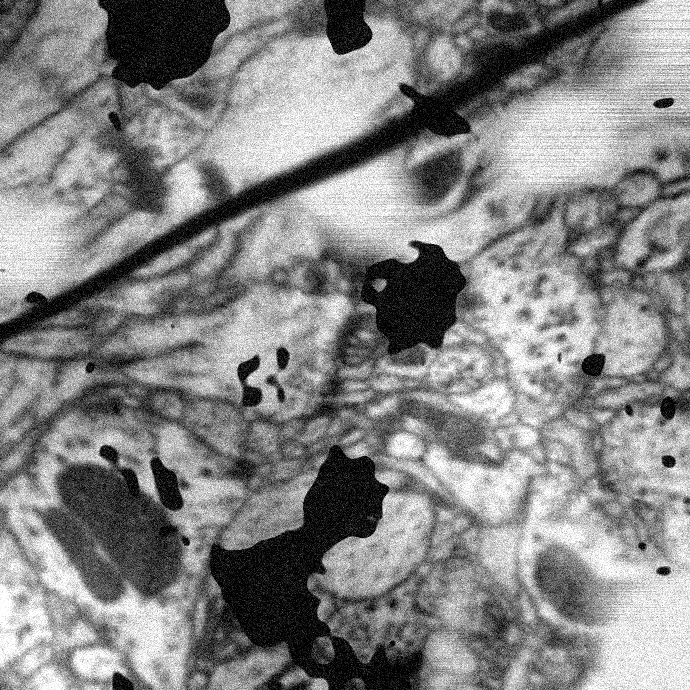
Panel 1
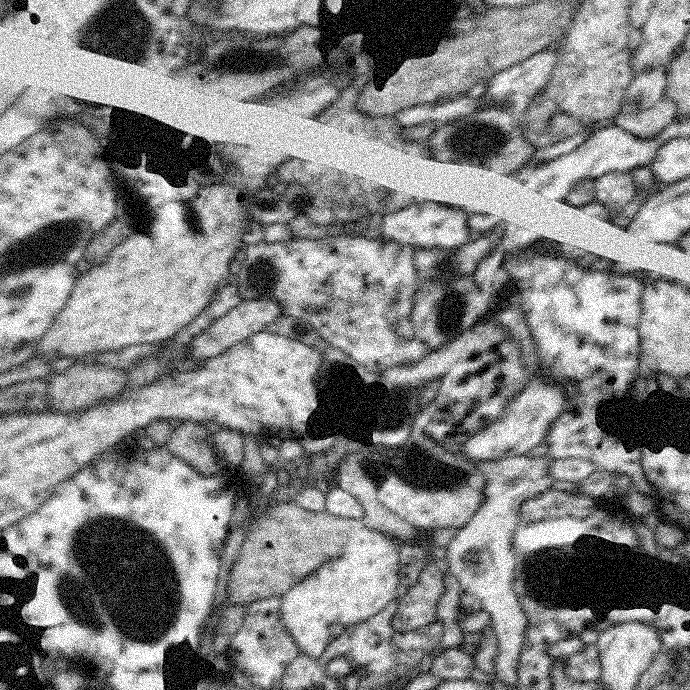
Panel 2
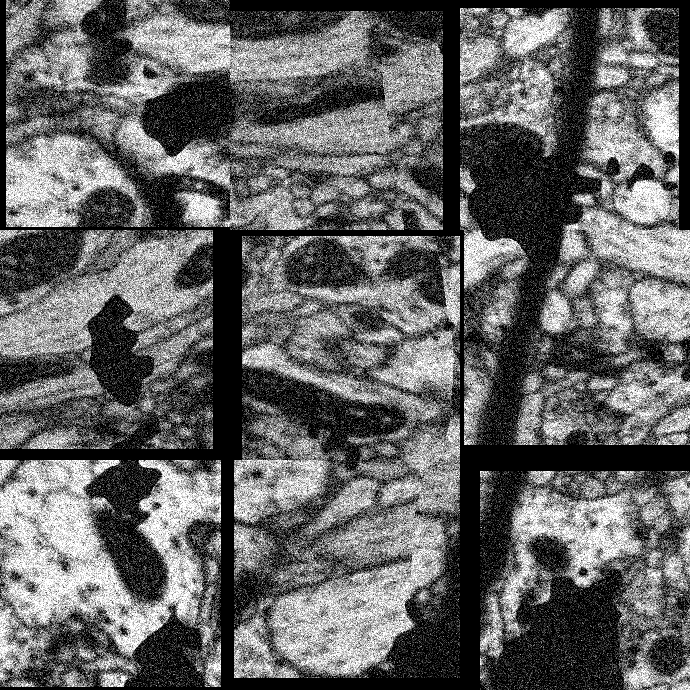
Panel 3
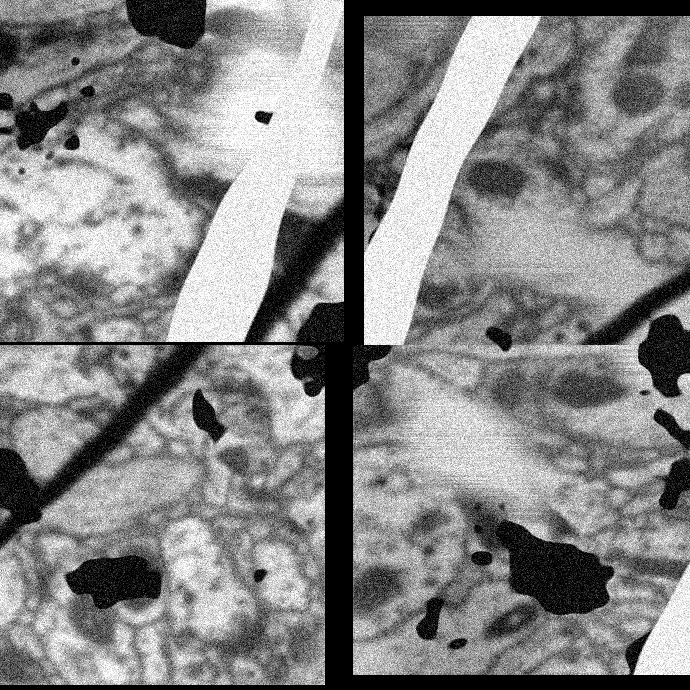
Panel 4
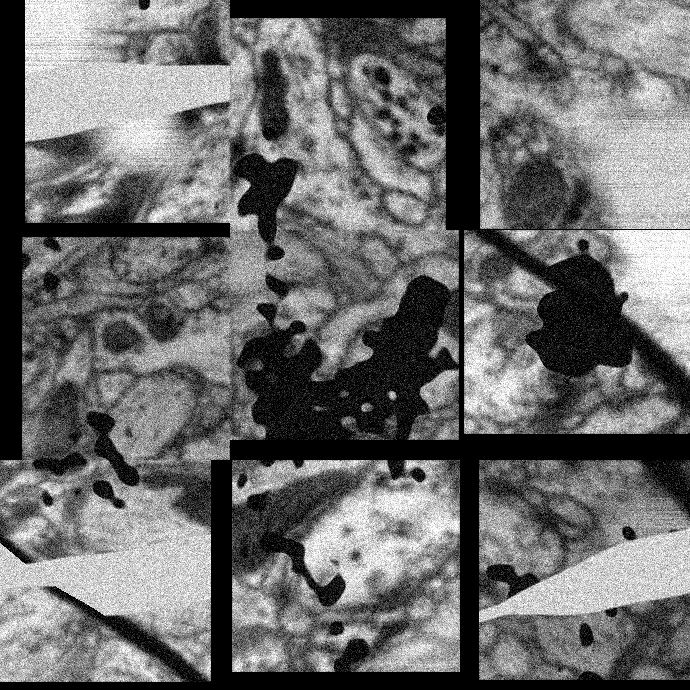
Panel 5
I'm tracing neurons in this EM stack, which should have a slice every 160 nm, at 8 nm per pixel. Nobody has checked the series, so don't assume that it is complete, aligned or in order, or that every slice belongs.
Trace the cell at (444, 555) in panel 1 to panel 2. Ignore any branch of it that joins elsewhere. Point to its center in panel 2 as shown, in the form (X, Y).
(411, 557)

